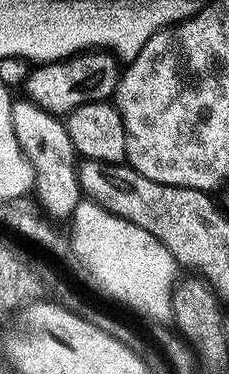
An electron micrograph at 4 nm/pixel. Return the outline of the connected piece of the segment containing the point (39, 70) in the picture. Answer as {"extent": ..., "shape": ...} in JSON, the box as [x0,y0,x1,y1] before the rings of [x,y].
{"extent":[26,49,121,117],"shape":[[[98,49],[84,51],[81,55],[72,55],[70,59],[36,66],[26,80],[26,98],[51,115],[66,117],[81,105],[110,100],[119,87],[120,78],[121,63],[116,56]]]}

